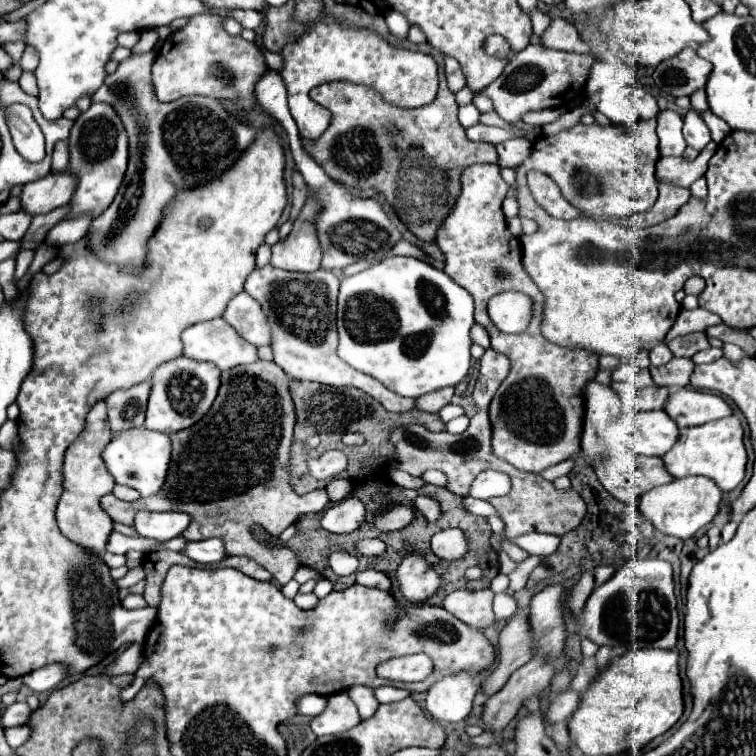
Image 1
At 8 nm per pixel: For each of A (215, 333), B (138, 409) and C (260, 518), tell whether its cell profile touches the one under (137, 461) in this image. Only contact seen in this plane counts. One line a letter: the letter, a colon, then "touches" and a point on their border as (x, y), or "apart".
A: apart
B: touches (127, 429)
C: touches (166, 471)

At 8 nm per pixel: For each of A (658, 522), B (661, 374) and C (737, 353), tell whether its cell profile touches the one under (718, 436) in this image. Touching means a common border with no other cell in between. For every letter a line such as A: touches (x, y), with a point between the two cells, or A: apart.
A: touches (705, 477)
B: apart
C: apart

